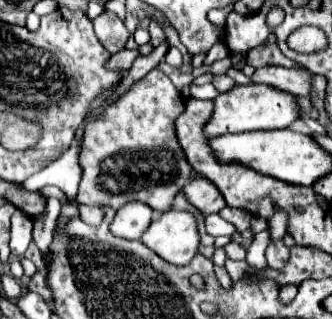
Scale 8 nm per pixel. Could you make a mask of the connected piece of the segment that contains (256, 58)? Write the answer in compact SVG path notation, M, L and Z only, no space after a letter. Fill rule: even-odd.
M274 37L268 39L268 43L264 47L256 47L252 49L247 55L248 64L252 65L254 68L259 68L261 63L284 63L286 67L296 67L296 69L306 69L304 65L296 63L296 61L290 61L288 57L284 57L280 53L280 49L276 47L276 41Z

